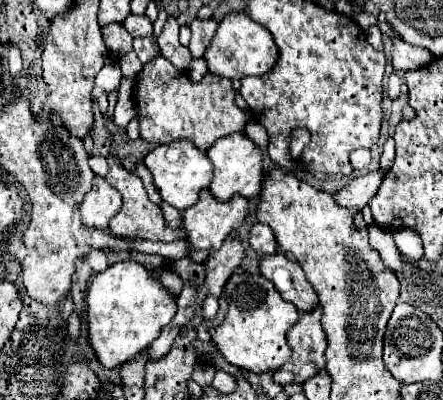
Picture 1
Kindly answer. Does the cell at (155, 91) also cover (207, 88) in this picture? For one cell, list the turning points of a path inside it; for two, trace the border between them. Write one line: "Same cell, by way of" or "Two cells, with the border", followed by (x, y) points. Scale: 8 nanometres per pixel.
Same cell, by way of (158, 107), (170, 105), (183, 100)

